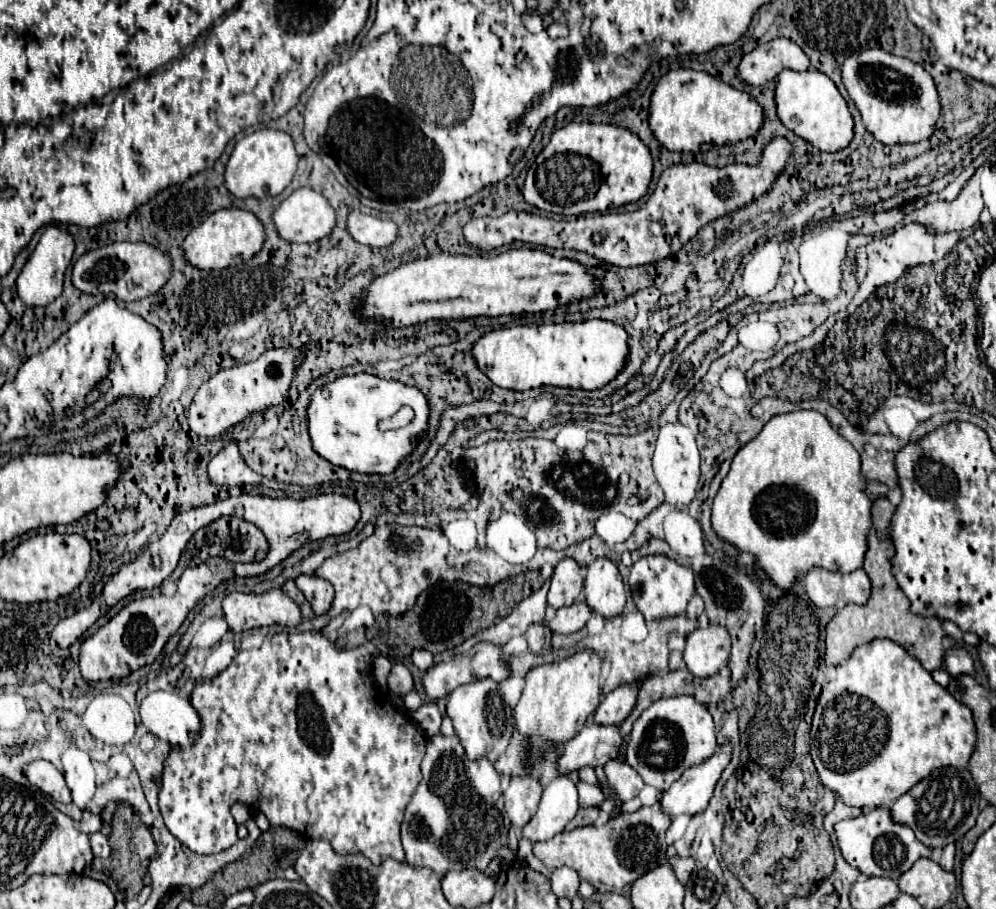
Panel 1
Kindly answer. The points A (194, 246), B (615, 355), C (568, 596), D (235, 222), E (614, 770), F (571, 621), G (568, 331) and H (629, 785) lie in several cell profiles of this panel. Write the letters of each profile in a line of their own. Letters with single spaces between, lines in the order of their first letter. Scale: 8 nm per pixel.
A D
B G
C
E H
F

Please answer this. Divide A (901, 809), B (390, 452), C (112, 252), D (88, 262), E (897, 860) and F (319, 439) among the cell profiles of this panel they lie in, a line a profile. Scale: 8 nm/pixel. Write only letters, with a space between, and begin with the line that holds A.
A
B F
C D
E

